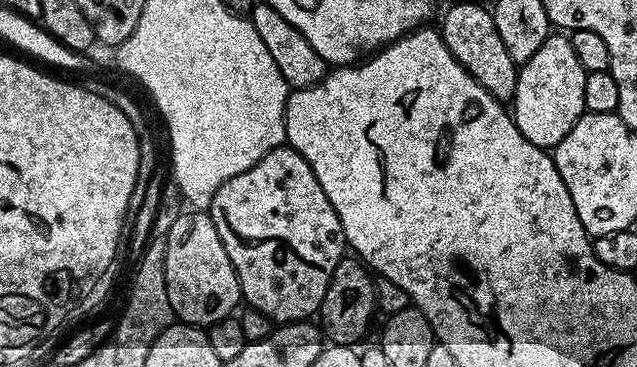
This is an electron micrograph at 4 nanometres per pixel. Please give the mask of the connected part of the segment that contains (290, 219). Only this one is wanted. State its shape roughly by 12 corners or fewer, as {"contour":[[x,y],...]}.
{"contour":[[268,151],[208,212],[241,300],[321,310],[348,246],[308,159]]}

